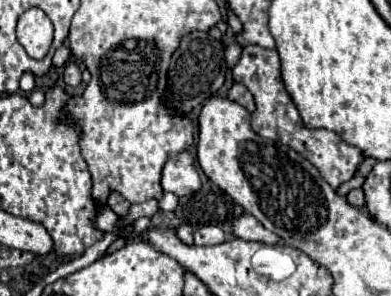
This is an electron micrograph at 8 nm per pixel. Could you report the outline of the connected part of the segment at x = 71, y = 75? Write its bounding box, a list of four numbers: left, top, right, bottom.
[63,61,81,87]

